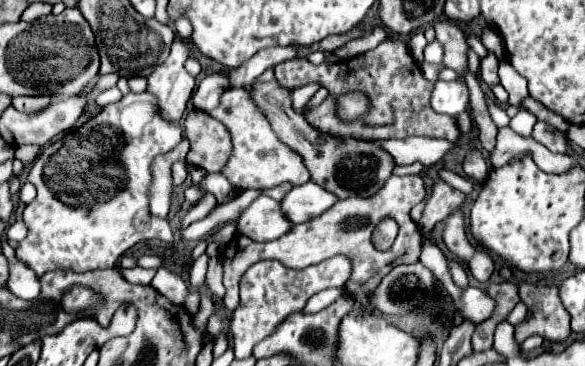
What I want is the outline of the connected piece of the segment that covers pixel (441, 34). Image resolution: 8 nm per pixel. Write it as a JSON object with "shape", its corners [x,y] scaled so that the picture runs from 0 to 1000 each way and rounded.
{"shape":[[[749,55],[742,66],[742,77],[745,77],[745,104],[759,120],[756,175],[762,186],[779,191],[786,202],[786,219],[790,219],[790,197],[797,186],[800,120],[797,120],[797,104],[793,104],[793,87],[790,87],[786,66],[773,60],[773,55]]]}

